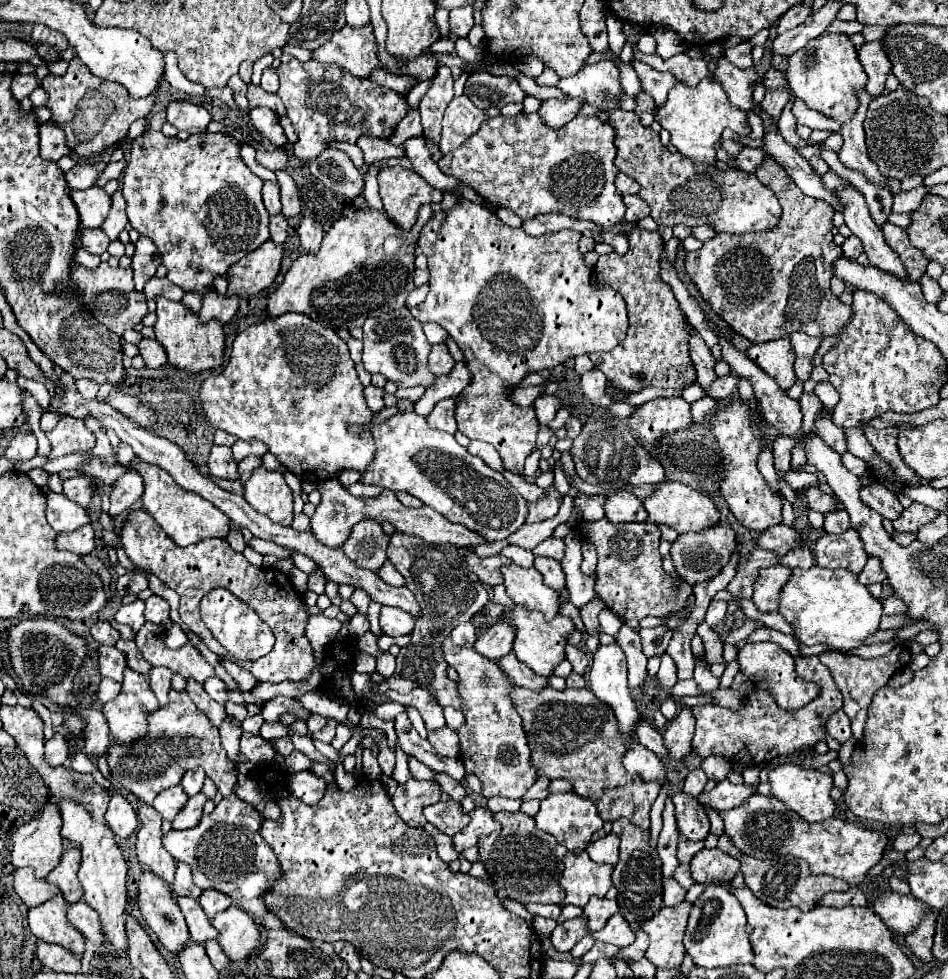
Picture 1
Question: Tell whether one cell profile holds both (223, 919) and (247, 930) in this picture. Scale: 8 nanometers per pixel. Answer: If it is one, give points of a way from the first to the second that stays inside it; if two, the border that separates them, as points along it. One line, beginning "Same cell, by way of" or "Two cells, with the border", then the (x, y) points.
Same cell, by way of (237, 921)

